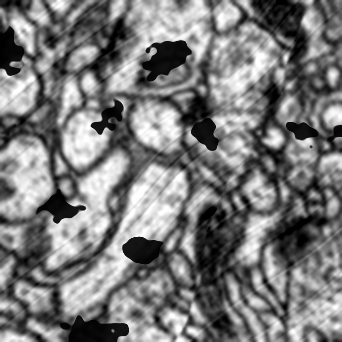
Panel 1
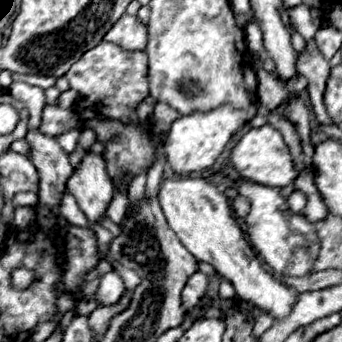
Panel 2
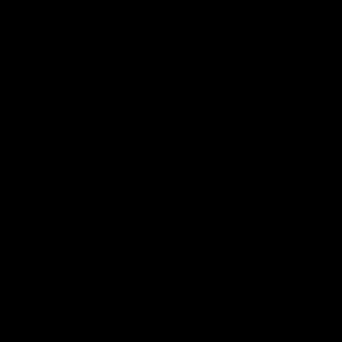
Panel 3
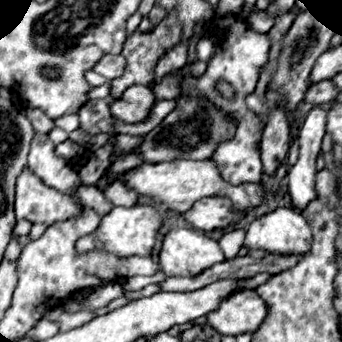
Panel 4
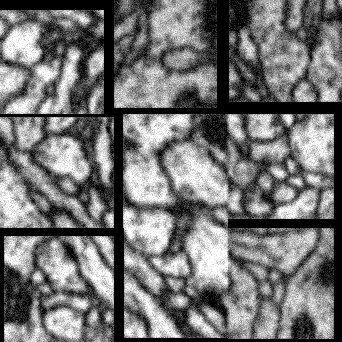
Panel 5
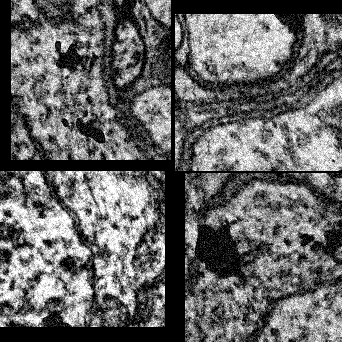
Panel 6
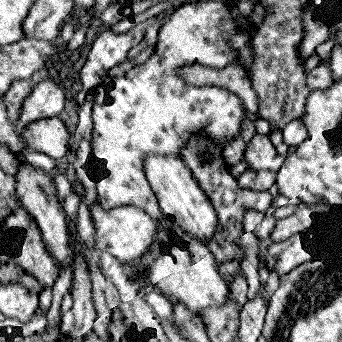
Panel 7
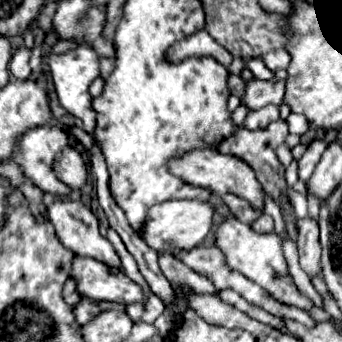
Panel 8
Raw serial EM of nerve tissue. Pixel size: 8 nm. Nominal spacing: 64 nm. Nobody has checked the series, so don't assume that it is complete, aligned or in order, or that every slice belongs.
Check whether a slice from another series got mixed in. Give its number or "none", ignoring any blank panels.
6

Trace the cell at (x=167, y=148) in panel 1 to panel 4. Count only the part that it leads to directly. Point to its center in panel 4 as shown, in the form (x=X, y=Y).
(x=128, y=232)

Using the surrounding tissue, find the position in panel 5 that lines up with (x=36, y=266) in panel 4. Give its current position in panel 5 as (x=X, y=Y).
(x=246, y=310)

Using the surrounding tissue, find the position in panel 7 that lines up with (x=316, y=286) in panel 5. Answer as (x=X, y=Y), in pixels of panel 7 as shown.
(x=303, y=297)

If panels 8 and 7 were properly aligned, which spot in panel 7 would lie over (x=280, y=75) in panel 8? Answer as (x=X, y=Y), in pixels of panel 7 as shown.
(x=289, y=149)

